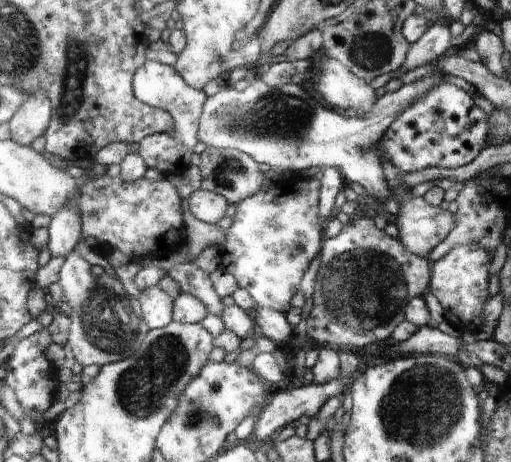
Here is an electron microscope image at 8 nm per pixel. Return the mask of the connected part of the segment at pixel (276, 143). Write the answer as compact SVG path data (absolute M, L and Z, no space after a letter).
M438 70L440 74L430 75L421 81L416 83L412 83L410 85L403 85L401 89L398 89L396 92L386 93L380 99L377 99L375 102L375 106L370 109L370 112L365 116L358 115L357 117L343 117L342 115L338 115L336 111L330 111L330 109L326 109L322 107L322 102L318 101L318 99L314 99L314 97L310 97L310 93L308 93L309 87L301 87L298 84L285 84L279 87L266 86L257 76L256 81L252 81L250 85L246 87L246 90L237 91L233 87L229 85L223 86L215 95L211 97L207 97L206 102L203 104L202 112L199 118L199 129L197 131L197 137L199 141L206 144L206 146L213 146L216 148L233 148L237 151L243 152L245 155L251 156L257 163L268 165L273 170L278 172L283 171L291 171L293 174L300 172L305 169L312 169L312 167L320 167L320 170L324 170L325 168L333 168L339 172L339 175L344 179L345 182L350 183L358 183L366 190L368 196L375 198L378 201L388 200L392 197L391 187L387 184L387 179L385 178L385 173L383 171L383 163L381 162L381 157L379 156L379 142L382 138L383 132L387 129L388 126L391 125L391 122L401 113L402 110L408 108L414 100L420 98L429 88L434 85L437 85L441 82L448 82L447 79L445 81L444 74L441 70Z

